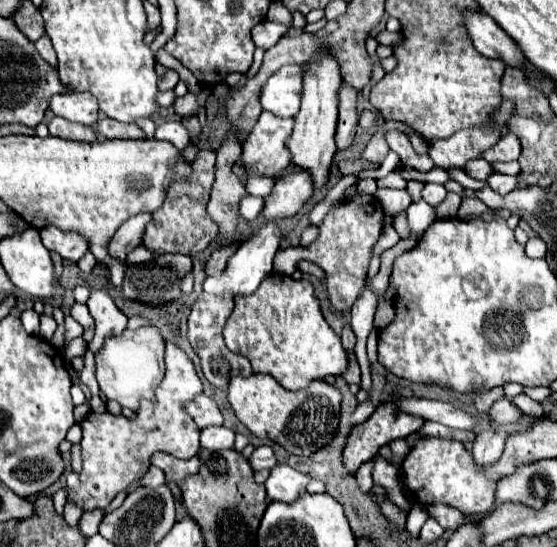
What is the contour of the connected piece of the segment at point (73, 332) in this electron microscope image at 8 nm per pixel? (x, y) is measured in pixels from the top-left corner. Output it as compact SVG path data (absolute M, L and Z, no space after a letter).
M65 317L65 345L81 335L83 335L83 327L73 317Z

